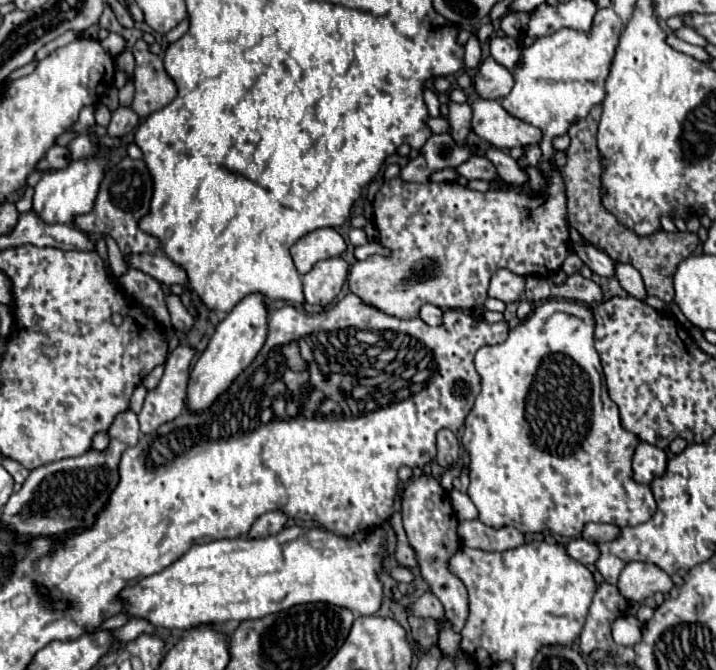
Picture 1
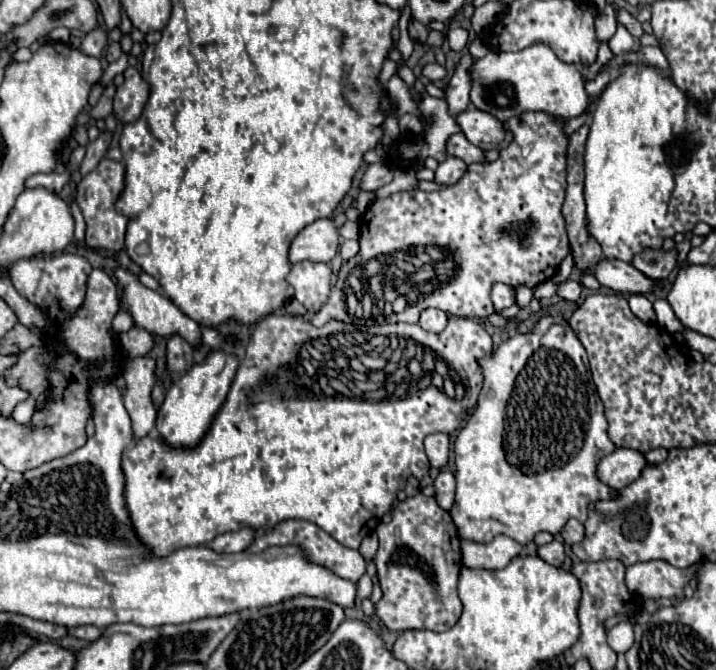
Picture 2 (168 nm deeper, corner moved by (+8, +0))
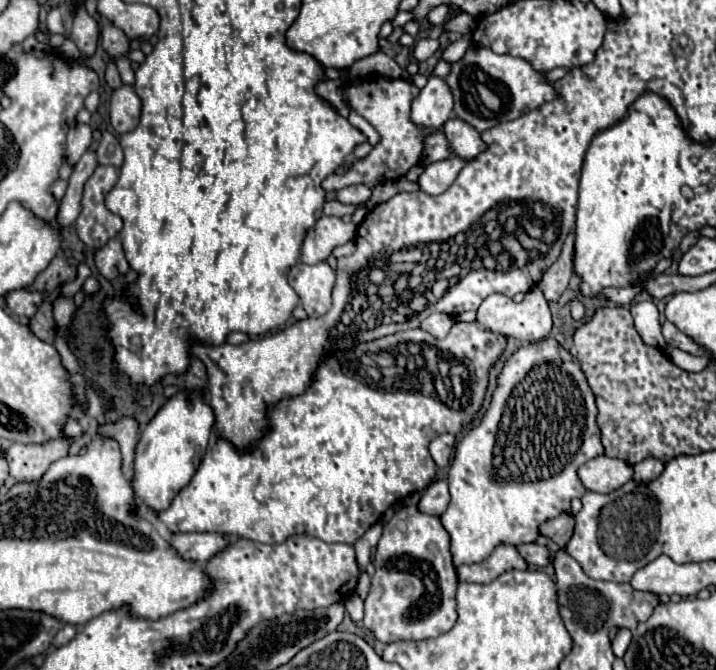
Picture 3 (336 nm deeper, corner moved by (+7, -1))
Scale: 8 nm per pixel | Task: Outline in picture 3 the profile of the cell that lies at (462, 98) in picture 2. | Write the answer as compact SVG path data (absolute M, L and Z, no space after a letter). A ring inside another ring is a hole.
M428 78L428 84L412 100L410 120L422 128L442 128L452 114L452 94L442 78Z

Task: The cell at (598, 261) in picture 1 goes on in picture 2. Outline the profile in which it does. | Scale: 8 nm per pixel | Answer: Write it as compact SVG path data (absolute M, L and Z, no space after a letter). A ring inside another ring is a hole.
M601 259L593 275L601 285L619 293L649 293L661 285L661 281L645 277L631 263L619 259Z

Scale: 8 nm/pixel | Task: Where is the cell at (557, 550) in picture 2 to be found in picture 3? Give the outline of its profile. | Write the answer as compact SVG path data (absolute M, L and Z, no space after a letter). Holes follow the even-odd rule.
M536 542L532 544L520 544L516 546L520 556L528 562L528 564L536 564L536 566L546 566L548 564L548 558L550 558L550 552L546 546L540 546Z

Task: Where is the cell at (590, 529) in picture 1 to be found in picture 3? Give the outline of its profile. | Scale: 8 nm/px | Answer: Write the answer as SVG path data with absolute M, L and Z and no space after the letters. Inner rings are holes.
M560 514L552 520L546 520L544 524L540 524L540 532L550 540L554 540L560 548L566 546L566 542L570 540L572 532L574 532L574 516L572 514Z

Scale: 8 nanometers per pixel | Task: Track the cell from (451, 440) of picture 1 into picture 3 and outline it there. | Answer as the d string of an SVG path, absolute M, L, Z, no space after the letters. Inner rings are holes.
M440 434L436 436L432 442L430 442L430 454L434 458L434 462L444 468L448 466L450 462L450 456L452 456L452 450L454 450L454 436L452 434Z

